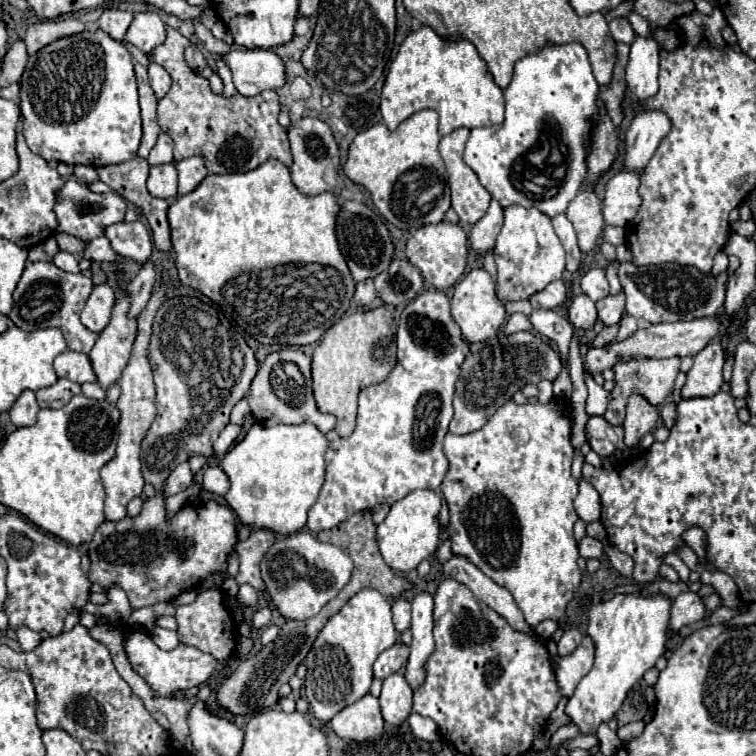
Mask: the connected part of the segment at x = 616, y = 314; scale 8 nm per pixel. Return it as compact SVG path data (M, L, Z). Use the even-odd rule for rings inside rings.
M623 290L619 294L609 294L607 298L601 298L597 302L597 310L599 310L599 320L605 326L613 326L621 320L621 316L625 314L625 294Z

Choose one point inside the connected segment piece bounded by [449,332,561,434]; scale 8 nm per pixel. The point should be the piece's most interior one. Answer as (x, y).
(511, 361)

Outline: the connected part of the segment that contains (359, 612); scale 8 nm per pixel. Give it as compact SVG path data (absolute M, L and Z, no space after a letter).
M365 588L365 590L357 592L335 616L329 618L325 628L319 632L309 656L305 658L305 664L307 664L305 694L307 694L307 700L311 704L313 716L323 720L323 722L329 722L337 712L341 712L343 708L347 708L349 704L353 704L355 700L365 696L371 688L371 682L373 682L373 664L375 664L377 656L383 650L391 648L395 642L397 642L397 630L395 630L393 620L391 620L389 600L373 588Z

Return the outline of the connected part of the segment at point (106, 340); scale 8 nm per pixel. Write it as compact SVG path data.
M123 288L121 296L115 300L111 322L99 334L93 350L89 352L101 388L109 388L111 384L115 384L131 358L137 336L137 318L129 318L129 306L131 298Z

